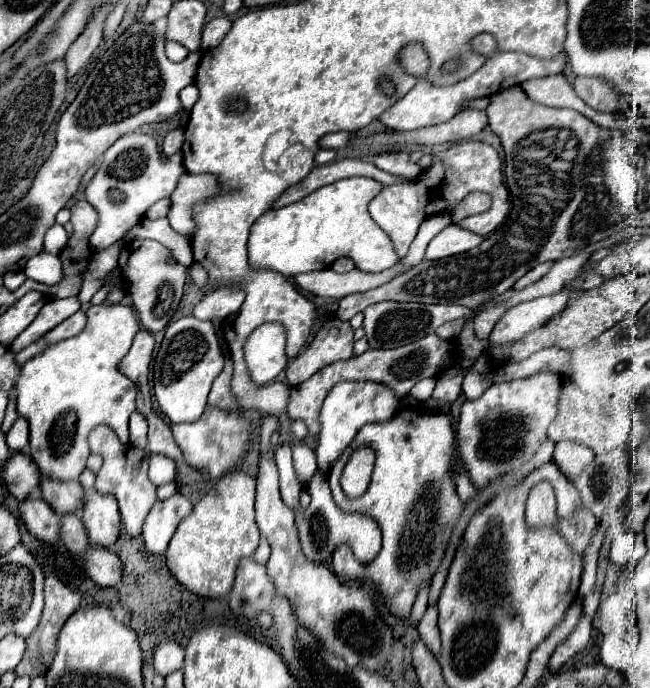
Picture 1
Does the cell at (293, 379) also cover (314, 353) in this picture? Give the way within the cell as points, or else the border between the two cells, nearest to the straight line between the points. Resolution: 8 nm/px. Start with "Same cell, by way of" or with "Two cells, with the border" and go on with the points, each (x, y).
Same cell, by way of (298, 363)

